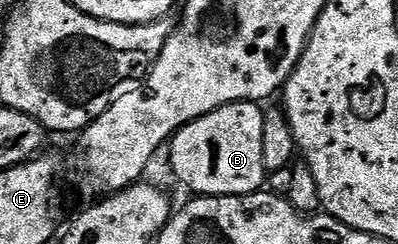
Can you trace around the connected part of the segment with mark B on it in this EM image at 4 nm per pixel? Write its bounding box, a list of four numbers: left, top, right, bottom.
[169,102,267,196]

